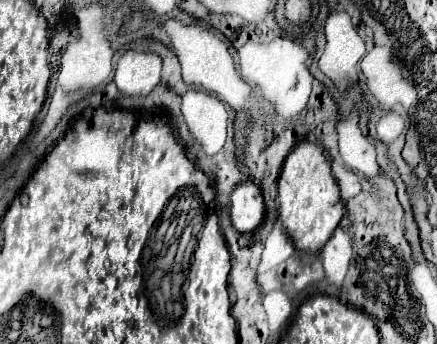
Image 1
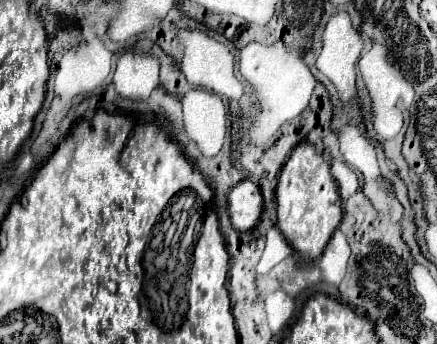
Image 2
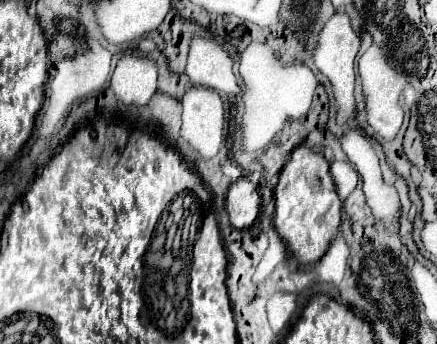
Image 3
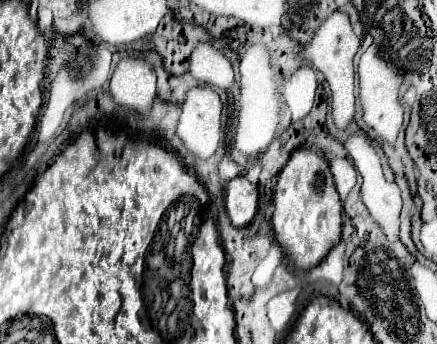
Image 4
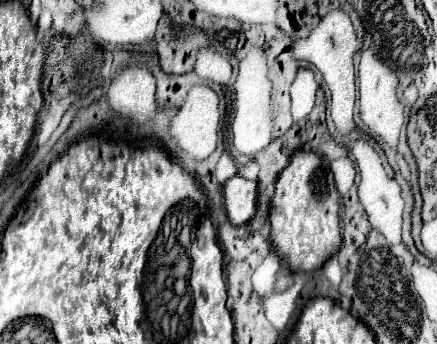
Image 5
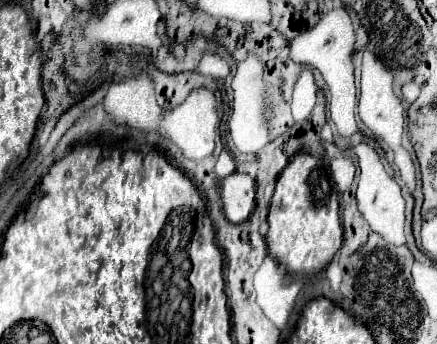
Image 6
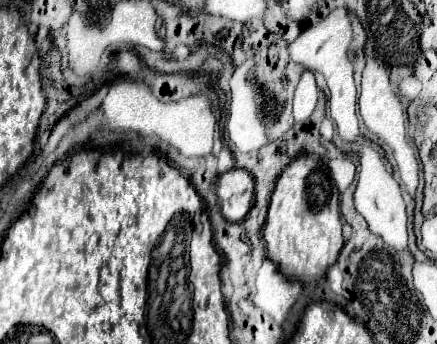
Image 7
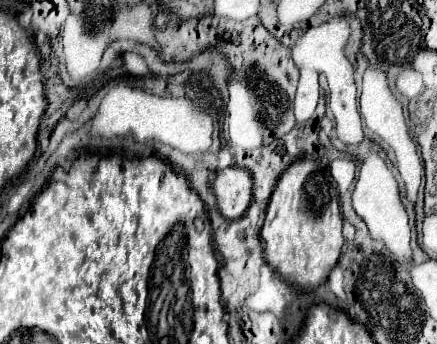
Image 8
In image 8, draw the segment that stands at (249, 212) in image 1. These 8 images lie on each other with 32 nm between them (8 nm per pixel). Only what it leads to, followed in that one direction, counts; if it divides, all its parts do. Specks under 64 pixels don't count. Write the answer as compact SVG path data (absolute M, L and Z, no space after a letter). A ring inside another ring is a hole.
M230 166L222 172L216 172L212 190L218 200L218 208L224 218L238 220L246 214L252 202L252 176L248 170Z

